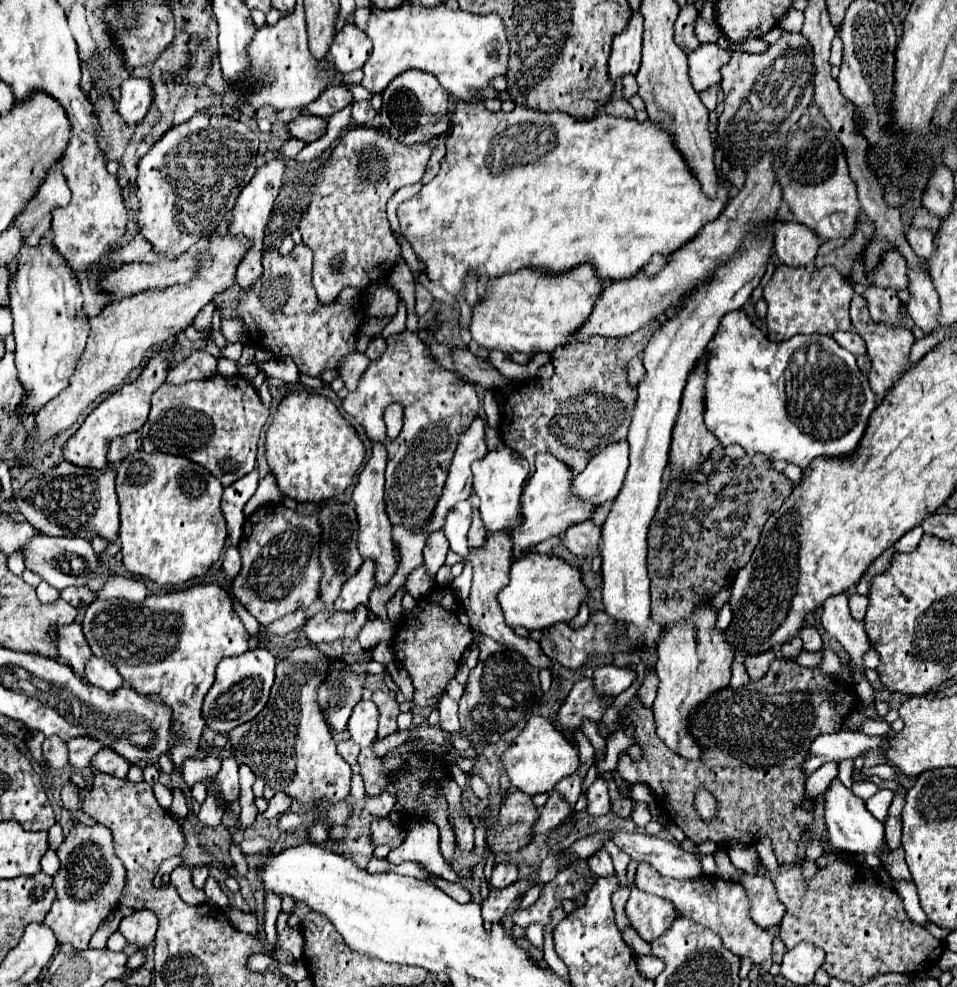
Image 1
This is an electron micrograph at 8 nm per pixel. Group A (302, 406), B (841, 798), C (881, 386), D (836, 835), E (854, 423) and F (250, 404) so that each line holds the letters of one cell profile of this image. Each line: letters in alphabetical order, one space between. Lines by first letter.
A
B D
C
E
F

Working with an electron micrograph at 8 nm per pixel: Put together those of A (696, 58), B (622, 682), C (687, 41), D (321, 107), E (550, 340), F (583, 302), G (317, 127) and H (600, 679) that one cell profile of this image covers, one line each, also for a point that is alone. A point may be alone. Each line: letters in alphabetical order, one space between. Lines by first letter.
A
B H
C
D
E F
G

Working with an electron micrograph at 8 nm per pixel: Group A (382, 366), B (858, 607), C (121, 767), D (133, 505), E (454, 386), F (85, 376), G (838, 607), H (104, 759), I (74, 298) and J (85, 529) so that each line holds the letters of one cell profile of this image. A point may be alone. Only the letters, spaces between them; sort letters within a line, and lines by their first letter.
A E
B
C H
D
F
G
I
J

